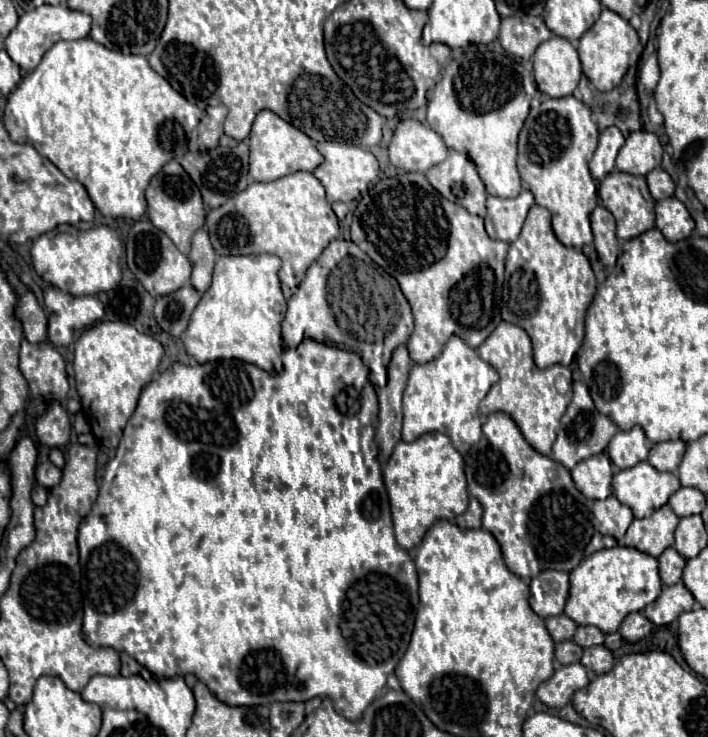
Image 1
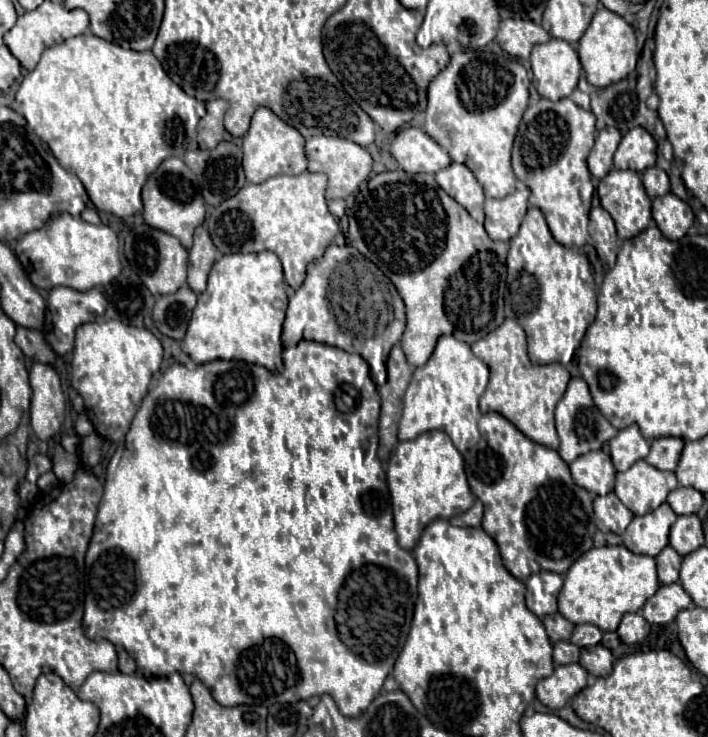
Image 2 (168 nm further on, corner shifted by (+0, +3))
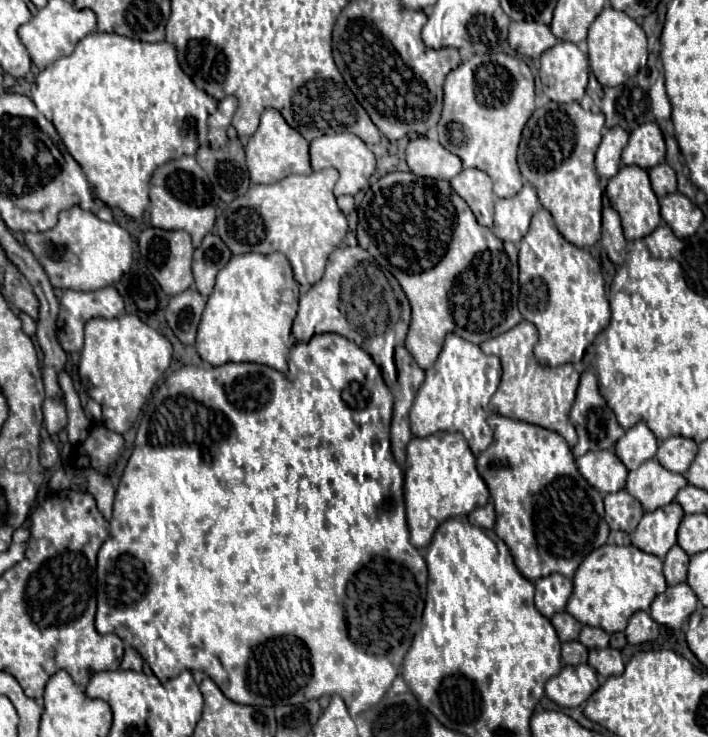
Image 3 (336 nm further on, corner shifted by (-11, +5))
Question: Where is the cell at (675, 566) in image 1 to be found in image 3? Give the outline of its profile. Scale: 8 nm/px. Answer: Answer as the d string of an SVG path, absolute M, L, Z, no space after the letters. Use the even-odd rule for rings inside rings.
M673 546L665 560L665 578L667 578L667 584L673 586L673 584L681 584L687 580L687 564L689 564L689 556L679 548L679 546Z

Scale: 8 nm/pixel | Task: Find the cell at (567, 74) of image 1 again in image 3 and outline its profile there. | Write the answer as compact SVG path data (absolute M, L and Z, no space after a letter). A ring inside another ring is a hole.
M557 42L541 56L541 82L543 92L553 102L581 102L587 78L589 78L589 58L577 44Z

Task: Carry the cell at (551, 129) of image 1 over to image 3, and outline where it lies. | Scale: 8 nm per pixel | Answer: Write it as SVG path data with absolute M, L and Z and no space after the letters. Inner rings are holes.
M549 102L533 112L529 122L523 128L519 144L519 170L523 178L537 188L537 198L543 208L547 208L555 220L557 230L563 238L579 248L591 248L601 238L602 198L604 189L599 186L599 176L595 172L595 152L601 144L605 126L605 116L601 112L587 112L577 102L557 104Z

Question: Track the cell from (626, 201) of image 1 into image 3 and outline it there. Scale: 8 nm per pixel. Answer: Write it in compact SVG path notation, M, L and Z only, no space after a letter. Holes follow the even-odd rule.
M621 166L621 170L609 180L605 192L607 192L607 198L609 198L611 206L621 216L621 226L623 226L623 232L625 232L627 240L639 240L639 238L651 234L659 226L659 222L661 222L659 202L657 202L657 196L653 192L653 188L651 188L647 170L635 168L635 166Z

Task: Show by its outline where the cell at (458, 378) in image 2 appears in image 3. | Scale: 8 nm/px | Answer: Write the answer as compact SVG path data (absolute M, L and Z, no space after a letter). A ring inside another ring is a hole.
M447 334L443 350L433 368L435 370L425 372L423 388L417 390L415 402L411 406L409 418L413 436L431 436L439 430L461 432L471 452L475 456L481 454L493 442L493 432L487 426L487 406L491 398L491 390L487 388L499 386L499 378L489 378L491 368L497 368L501 376L499 360L495 356L483 354L483 350L477 344L471 344L455 334Z

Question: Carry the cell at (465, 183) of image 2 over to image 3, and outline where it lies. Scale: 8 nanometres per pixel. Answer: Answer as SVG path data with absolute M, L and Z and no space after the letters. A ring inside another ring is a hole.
M467 168L451 180L451 188L467 202L481 226L493 228L493 182L491 178L477 168Z

